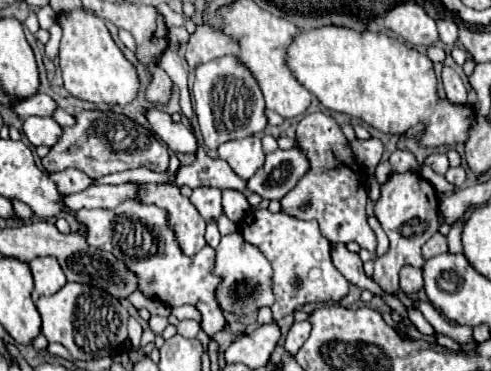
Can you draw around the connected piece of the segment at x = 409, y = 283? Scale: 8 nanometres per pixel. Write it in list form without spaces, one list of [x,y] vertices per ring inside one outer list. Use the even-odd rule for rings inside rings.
[[[405,266],[405,268],[401,268],[399,278],[401,278],[401,280],[399,280],[401,290],[403,290],[407,296],[413,296],[413,294],[417,294],[417,292],[423,288],[423,270],[421,270],[421,268]]]

